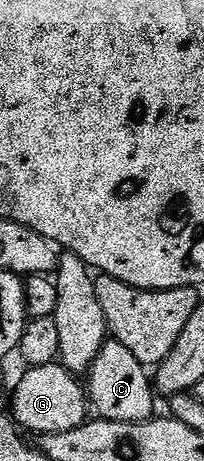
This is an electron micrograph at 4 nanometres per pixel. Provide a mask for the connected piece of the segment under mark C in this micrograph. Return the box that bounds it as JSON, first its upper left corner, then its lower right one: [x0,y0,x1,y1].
[88,340,156,422]

